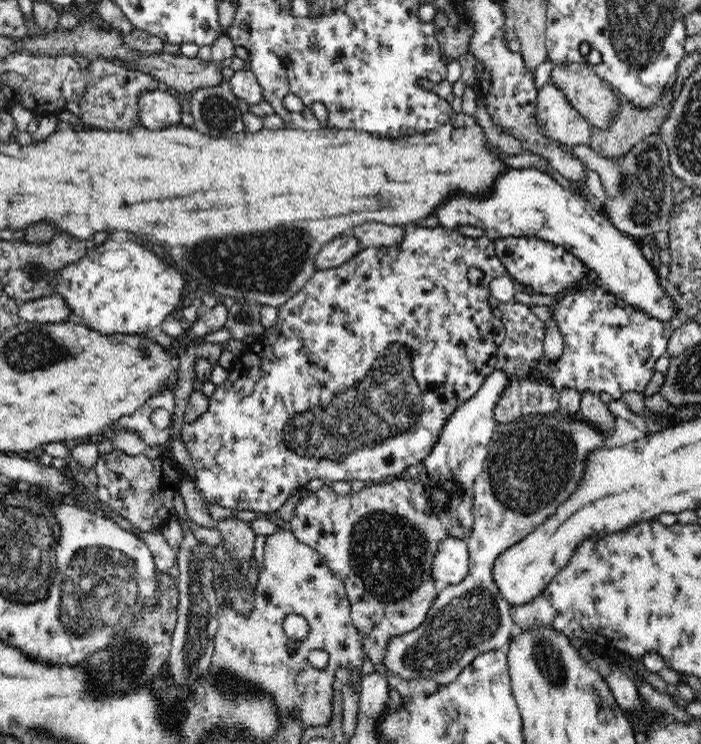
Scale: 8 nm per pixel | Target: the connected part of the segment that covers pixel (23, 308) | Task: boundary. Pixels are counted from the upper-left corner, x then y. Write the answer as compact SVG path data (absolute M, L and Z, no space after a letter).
M58 294L20 304L20 320L40 324L62 324L70 320L70 308L66 300Z

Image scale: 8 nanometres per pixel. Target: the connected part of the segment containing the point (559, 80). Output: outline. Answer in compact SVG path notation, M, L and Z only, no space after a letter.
M559 63L551 70L551 80L564 97L590 124L598 128L606 128L614 114L620 110L621 96L605 86L605 82L595 73L586 67L576 64Z

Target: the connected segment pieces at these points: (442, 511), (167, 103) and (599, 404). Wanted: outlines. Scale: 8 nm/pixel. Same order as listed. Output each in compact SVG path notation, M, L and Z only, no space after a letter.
M386 480L380 483L368 483L360 491L351 491L349 494L338 494L332 489L331 486L326 484L316 492L309 492L305 486L299 488L303 496L296 505L295 516L290 520L290 531L296 536L296 539L303 544L317 550L325 563L330 568L330 571L334 574L334 577L344 585L349 603L351 606L351 619L357 630L362 633L364 637L364 649L367 660L370 660L372 664L380 664L386 656L386 649L389 641L397 635L404 635L408 632L413 632L423 624L424 619L427 618L428 610L430 606L434 604L434 598L438 596L436 588L434 587L434 578L432 577L432 568L434 565L434 556L436 556L436 550L439 545L450 536L450 530L452 529L452 517L456 517L455 503L450 503L449 495L445 488L437 489L428 488L424 486L422 482L408 482L408 480Z
M168 89L145 91L139 97L138 121L148 130L164 130L181 124L180 100Z
M583 390L581 392L580 410L577 415L588 421L588 423L592 423L602 433L606 433L608 438L613 435L616 417L598 395Z

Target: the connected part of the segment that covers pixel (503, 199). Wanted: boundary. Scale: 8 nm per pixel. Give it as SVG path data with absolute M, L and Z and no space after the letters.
M510 169L501 172L490 192L480 196L480 198L474 198L468 194L456 194L456 196L444 200L434 210L434 215L444 228L459 232L464 237L480 238L486 236L495 241L508 236L535 236L562 246L566 251L582 260L588 270L594 270L597 278L613 296L644 311L644 313L654 317L654 320L666 322L676 316L674 301L665 293L664 283L660 282L658 273L642 255L637 240L620 232L620 229L614 226L614 223L603 214L600 208L592 207L587 197L566 189L544 171Z

